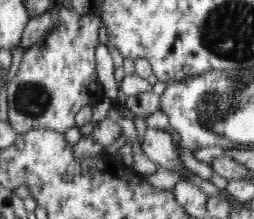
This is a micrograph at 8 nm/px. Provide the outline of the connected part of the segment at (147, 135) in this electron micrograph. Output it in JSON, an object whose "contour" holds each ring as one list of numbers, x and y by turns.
{"contour":[[147,127,142,140,144,154,163,170,181,170,182,173,187,174,190,171,184,169,179,162,172,139,171,135,164,130]]}

